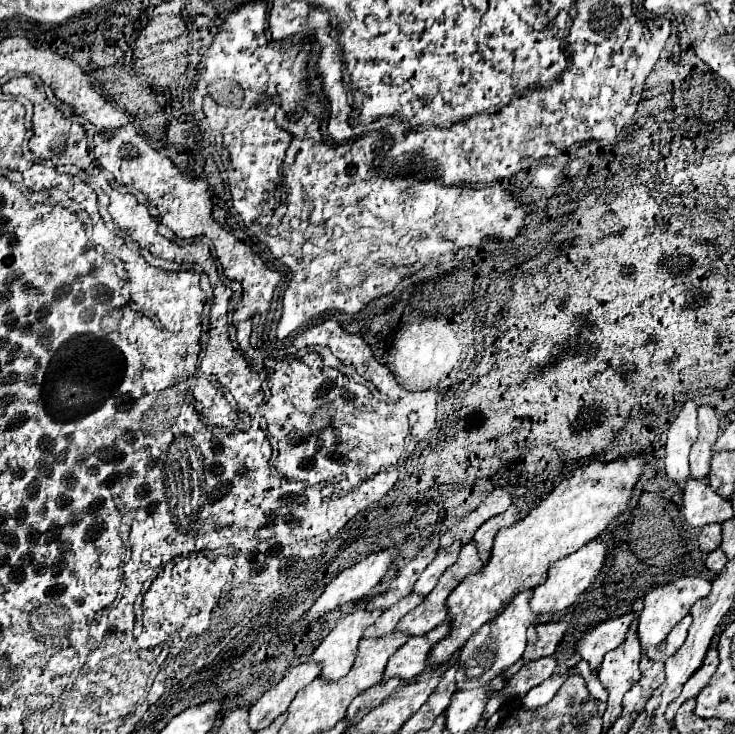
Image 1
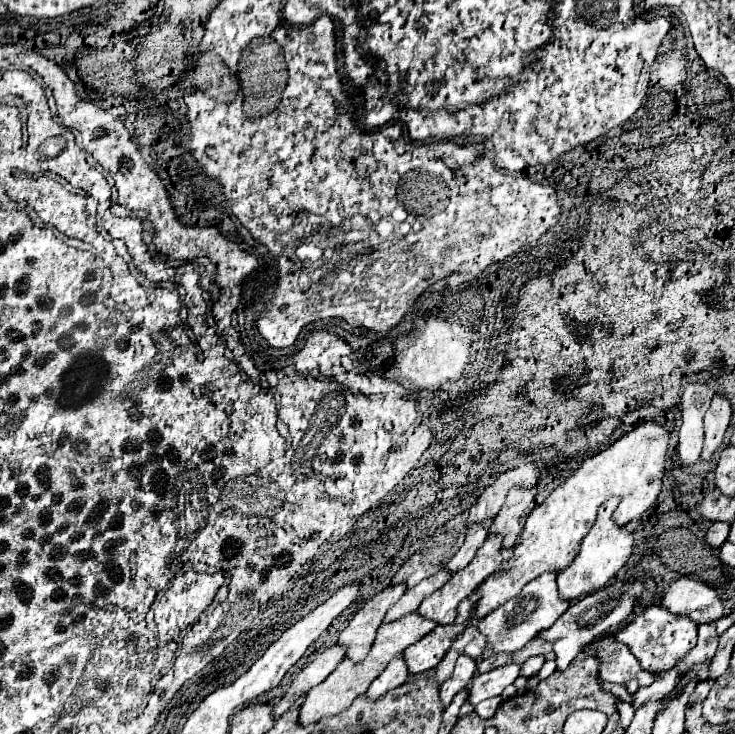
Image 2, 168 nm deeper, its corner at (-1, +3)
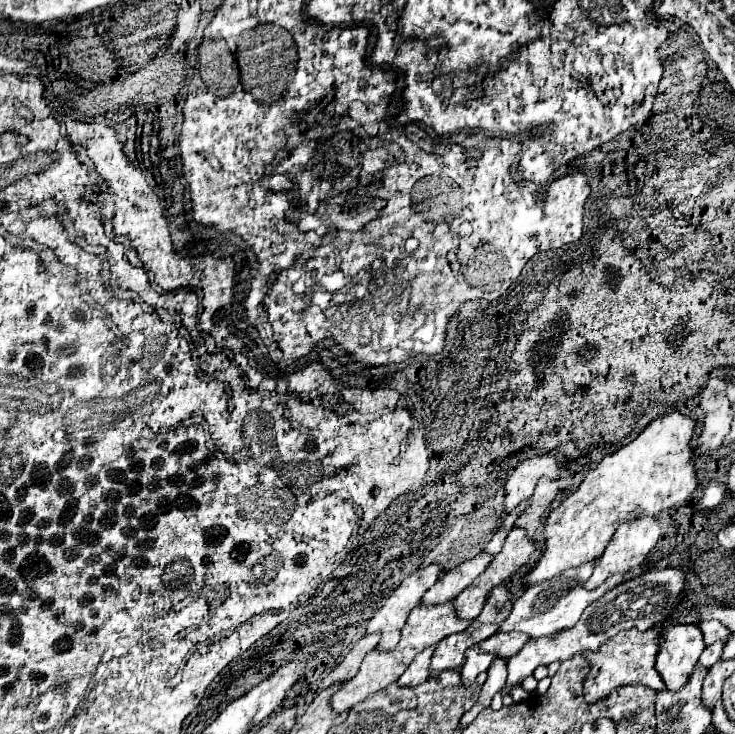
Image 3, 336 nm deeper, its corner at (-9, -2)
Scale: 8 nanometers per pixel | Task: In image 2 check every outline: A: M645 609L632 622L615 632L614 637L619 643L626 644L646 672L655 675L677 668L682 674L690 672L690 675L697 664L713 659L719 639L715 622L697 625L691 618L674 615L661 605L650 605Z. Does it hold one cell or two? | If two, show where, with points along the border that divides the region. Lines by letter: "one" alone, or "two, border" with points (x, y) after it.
A: two, border (698, 625), (694, 647), (685, 654), (675, 667)

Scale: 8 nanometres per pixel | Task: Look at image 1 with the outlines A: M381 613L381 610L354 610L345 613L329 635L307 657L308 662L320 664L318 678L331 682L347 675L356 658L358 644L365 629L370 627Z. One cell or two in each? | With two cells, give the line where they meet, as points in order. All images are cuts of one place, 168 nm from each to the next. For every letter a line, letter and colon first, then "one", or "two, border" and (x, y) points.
A: one

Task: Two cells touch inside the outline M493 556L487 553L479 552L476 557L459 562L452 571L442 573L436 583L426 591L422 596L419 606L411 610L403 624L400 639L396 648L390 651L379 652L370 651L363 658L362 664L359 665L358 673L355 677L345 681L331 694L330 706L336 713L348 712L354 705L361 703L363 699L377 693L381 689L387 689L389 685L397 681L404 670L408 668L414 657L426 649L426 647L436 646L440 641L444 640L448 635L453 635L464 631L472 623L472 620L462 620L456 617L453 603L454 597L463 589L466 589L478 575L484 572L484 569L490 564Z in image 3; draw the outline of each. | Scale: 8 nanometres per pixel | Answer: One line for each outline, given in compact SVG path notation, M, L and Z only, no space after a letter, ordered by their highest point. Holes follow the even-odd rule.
M479 552L472 559L459 562L452 571L440 575L436 583L426 591L425 596L422 596L419 605L434 606L452 602L454 597L484 572L492 559L493 556Z
M443 603L442 605L424 606L419 605L411 610L403 624L400 639L396 648L390 651L379 652L370 651L363 658L359 665L358 673L355 677L345 681L331 694L330 706L336 713L348 712L354 705L361 703L363 699L377 693L381 689L387 689L389 685L397 681L404 670L408 668L414 657L426 649L426 647L436 646L448 635L453 635L464 631L472 623L472 620L462 620L456 617L453 603Z

